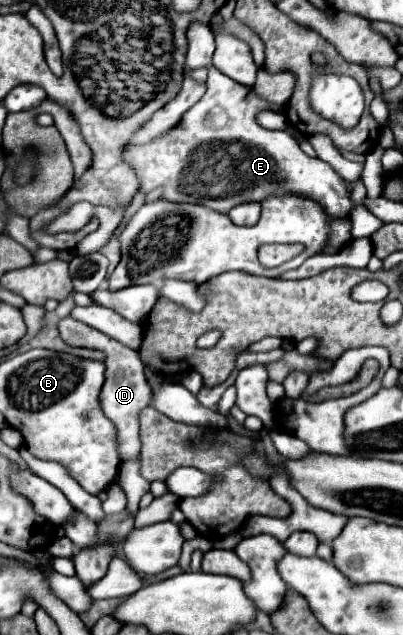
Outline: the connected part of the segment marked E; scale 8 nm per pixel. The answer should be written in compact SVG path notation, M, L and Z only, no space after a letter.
M192 22L188 28L186 68L196 70L208 66L208 90L202 100L186 112L182 124L174 128L174 132L168 132L156 142L126 148L124 158L138 172L140 192L162 186L164 200L206 204L218 212L228 212L244 202L262 202L270 194L298 192L316 200L334 218L352 214L352 188L330 164L306 156L288 132L266 130L256 122L260 112L284 110L284 106L260 98L254 88L238 84L218 72L210 64L212 52L214 34L210 26Z

